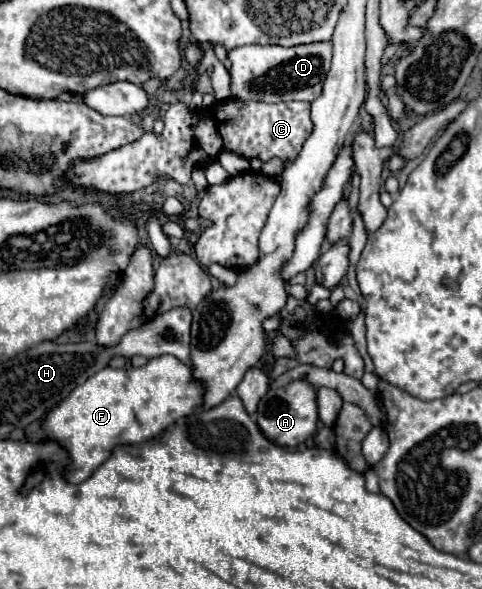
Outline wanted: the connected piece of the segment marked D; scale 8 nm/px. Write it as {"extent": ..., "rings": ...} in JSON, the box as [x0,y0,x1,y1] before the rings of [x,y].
{"extent":[229,43,331,101],"rings":[[[311,43],[297,47],[243,45],[229,49],[231,97],[239,101],[313,101],[319,97],[325,75],[331,67],[331,43]]]}

